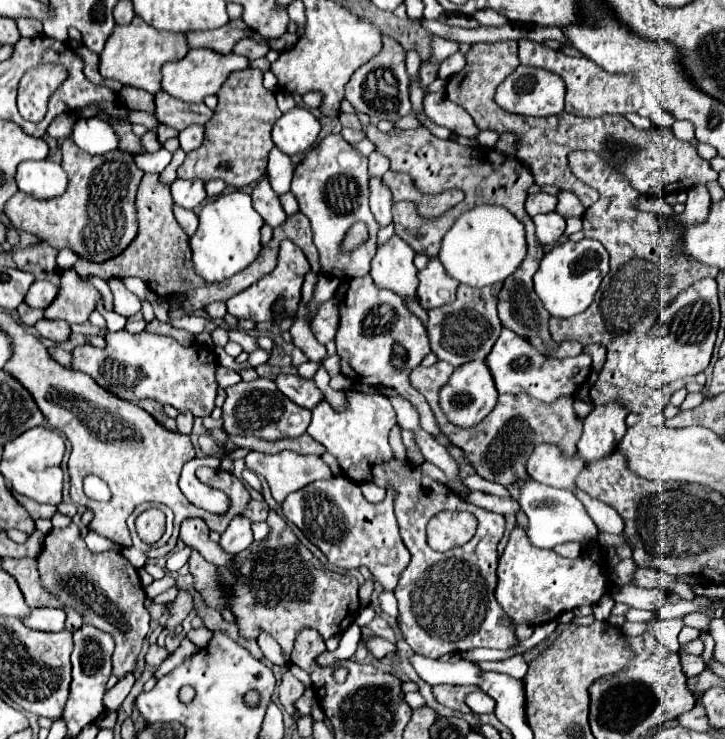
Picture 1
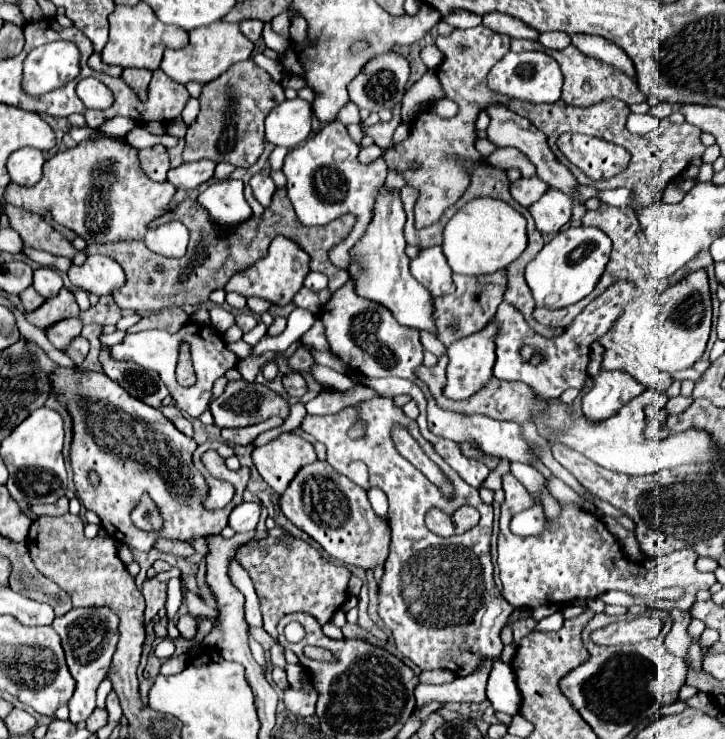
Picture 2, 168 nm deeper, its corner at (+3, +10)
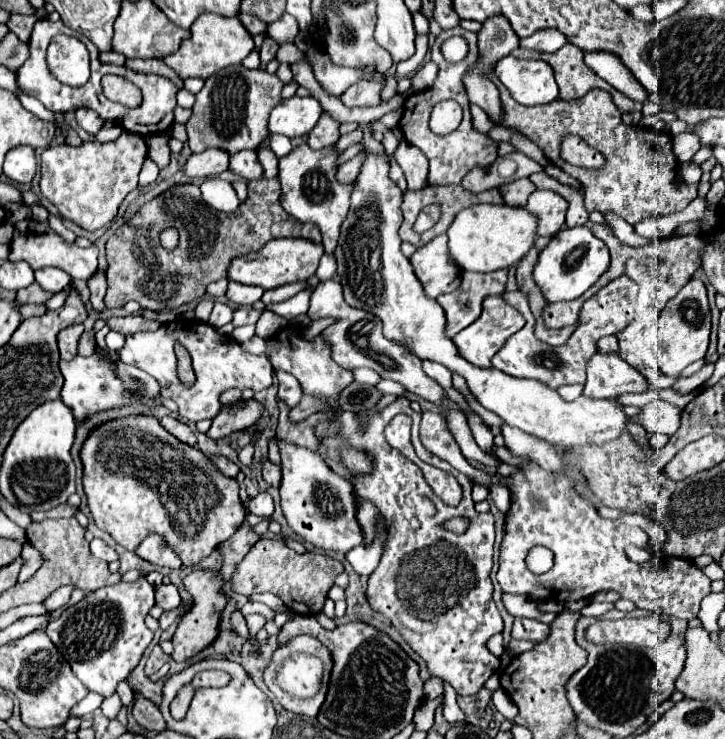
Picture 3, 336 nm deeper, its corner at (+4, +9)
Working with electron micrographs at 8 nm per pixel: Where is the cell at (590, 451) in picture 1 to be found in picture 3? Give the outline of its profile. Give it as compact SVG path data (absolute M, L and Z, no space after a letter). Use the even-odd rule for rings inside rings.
M597 353L587 363L587 383L583 389L585 397L615 399L625 393L643 393L647 389L647 379L617 353Z

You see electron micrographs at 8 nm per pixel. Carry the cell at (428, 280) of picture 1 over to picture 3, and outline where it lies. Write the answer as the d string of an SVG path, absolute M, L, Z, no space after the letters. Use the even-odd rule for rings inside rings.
M439 235L411 255L411 265L421 281L425 295L435 299L459 285L459 267L447 251L447 237Z

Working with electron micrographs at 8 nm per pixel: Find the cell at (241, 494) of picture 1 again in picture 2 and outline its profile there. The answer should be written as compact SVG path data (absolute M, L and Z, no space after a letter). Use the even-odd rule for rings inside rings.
M58 368L52 378L52 392L68 408L74 420L70 462L78 496L86 510L100 516L102 528L110 536L128 544L132 550L146 552L154 546L156 538L180 538L190 542L196 538L218 536L222 532L228 524L228 514L242 502L242 492L250 476L248 468L236 472L236 496L230 502L230 510L206 510L202 508L202 502L208 496L208 482L192 464L192 454L198 444L176 430L160 410L132 398L106 374L78 374L76 368ZM134 458L162 458L162 466L158 466L158 470ZM92 470L100 478L98 486L92 486L88 480ZM142 494L148 494L162 514L164 526L156 532L144 532L130 524L130 508L140 502Z

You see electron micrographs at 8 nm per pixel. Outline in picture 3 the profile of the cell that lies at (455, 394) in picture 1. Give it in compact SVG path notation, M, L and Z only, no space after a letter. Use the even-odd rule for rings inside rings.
M487 297L483 301L483 313L481 317L471 323L469 327L465 327L463 331L459 331L455 337L453 337L453 343L457 345L459 349L459 355L469 361L471 365L475 367L491 367L491 357L503 347L505 339L509 335L513 335L515 331L519 331L519 327L523 327L523 317L519 315L519 311L515 311L513 307L507 307L507 303L503 303L503 297Z

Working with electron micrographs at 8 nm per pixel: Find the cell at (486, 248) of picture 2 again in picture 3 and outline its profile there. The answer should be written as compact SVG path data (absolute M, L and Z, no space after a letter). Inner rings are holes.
M471 205L457 213L455 221L451 223L447 237L449 237L449 255L463 271L499 271L509 269L521 261L521 257L529 251L535 243L535 229L537 219L521 209L509 205Z

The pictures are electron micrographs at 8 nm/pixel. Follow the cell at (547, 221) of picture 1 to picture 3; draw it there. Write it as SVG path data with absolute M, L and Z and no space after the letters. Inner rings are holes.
M533 191L525 209L537 217L537 235L553 237L565 225L567 199L555 191Z

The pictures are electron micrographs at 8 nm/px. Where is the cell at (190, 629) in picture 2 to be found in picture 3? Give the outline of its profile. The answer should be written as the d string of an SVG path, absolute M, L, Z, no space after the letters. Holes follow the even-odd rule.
M195 571L185 577L185 587L193 595L193 607L181 617L177 631L173 635L173 659L175 661L187 661L201 649L205 649L215 637L217 637L217 623L219 623L219 613L225 605L225 599L219 595L221 589L221 577L219 573L209 573L209 571Z

